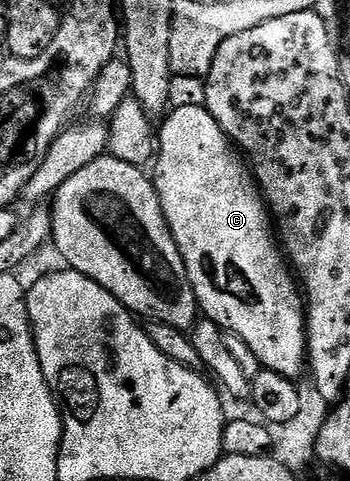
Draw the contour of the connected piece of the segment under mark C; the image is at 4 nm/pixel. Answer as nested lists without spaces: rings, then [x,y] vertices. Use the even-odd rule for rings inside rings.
[[[187,103],[173,111],[162,120],[163,128],[160,126],[157,131],[153,182],[169,229],[177,241],[177,249],[185,261],[189,281],[199,299],[199,310],[224,331],[237,333],[237,337],[257,353],[266,370],[281,373],[286,379],[298,380],[299,374],[302,371],[304,374],[308,366],[305,299],[277,242],[273,219],[255,176],[221,125],[217,125],[207,112],[206,106]]]

